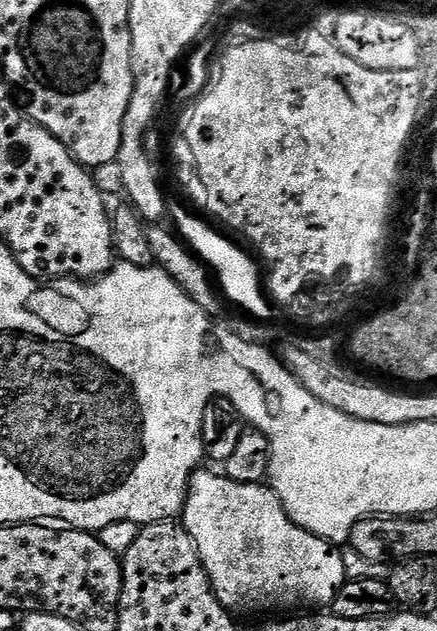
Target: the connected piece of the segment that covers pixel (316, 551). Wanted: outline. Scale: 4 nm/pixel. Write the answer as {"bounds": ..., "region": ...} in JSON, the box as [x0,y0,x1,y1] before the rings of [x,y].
{"bounds":[180,470,347,614],"region":[[[199,470],[190,477],[190,485],[186,487],[180,523],[192,542],[196,542],[200,562],[208,574],[216,598],[231,614],[278,614],[281,608],[318,610],[321,604],[333,605],[336,594],[347,581],[341,551],[329,540],[322,540],[292,523],[274,489],[265,483],[245,484],[233,481],[225,474],[217,476],[214,472]]]}

